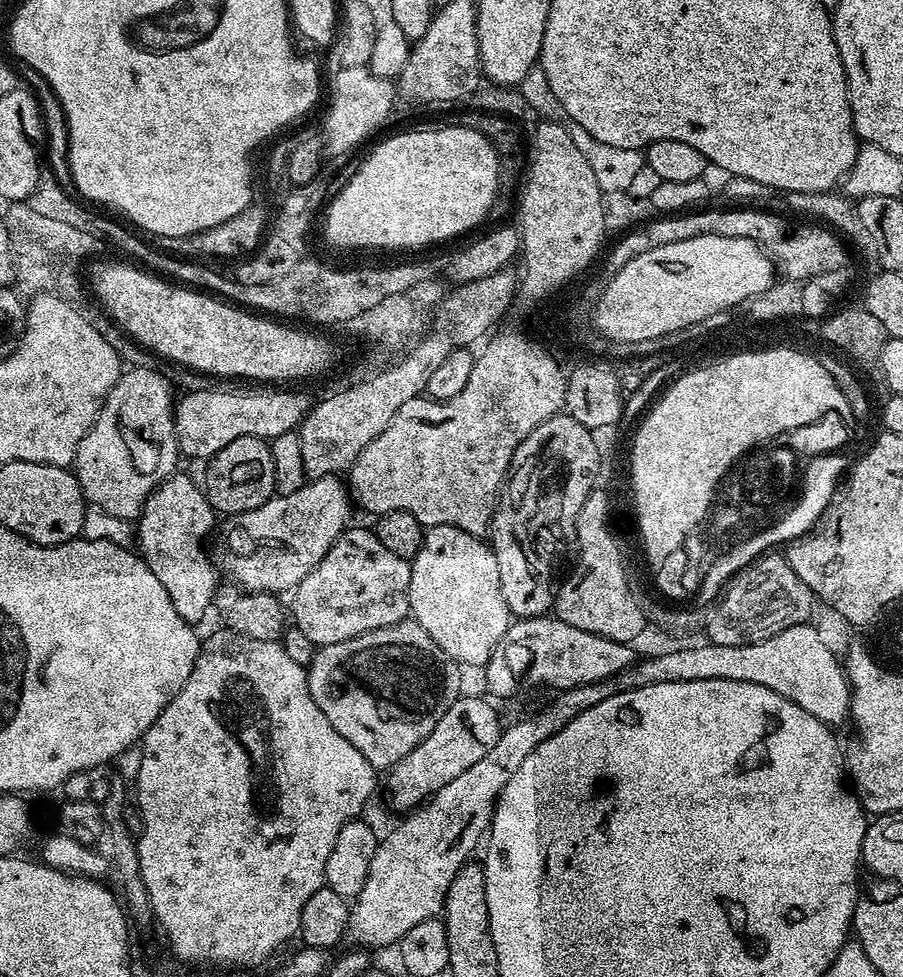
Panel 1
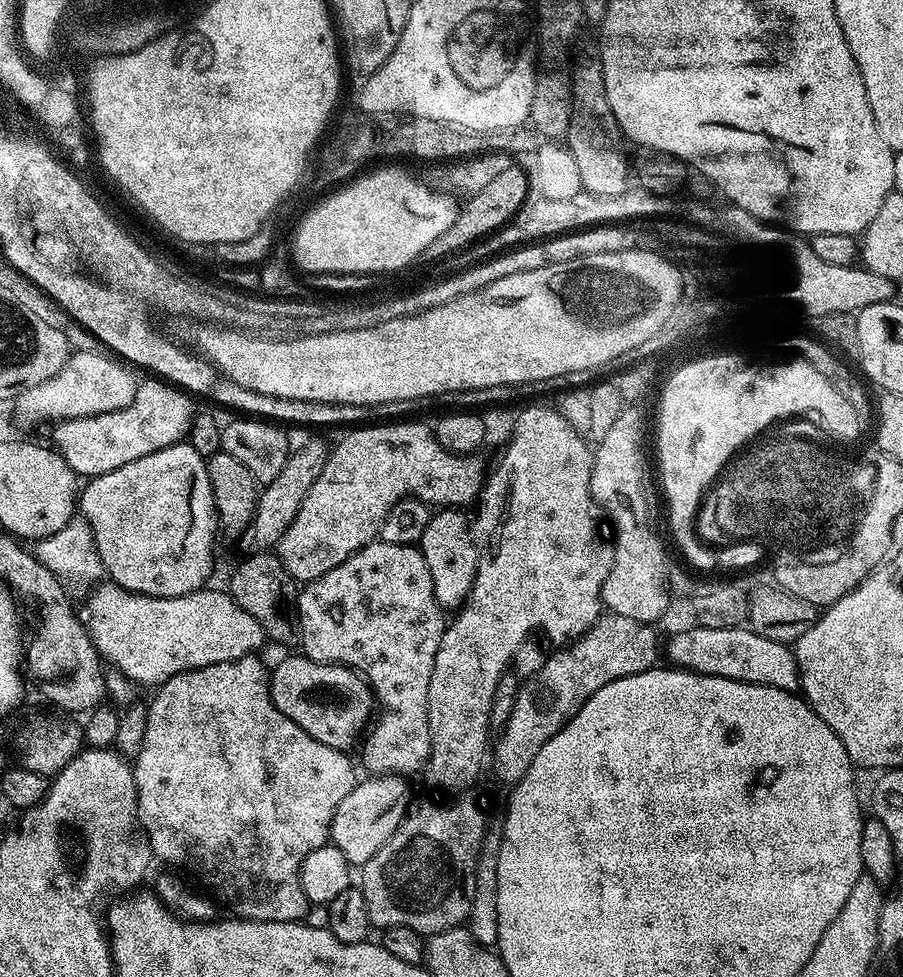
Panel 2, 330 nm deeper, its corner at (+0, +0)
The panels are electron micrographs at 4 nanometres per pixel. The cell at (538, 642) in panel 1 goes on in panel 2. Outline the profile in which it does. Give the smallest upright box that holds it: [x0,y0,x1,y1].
[666,628,800,692]

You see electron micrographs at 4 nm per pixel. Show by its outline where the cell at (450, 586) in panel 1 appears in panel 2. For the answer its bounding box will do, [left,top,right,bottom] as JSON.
[418,506,476,610]

